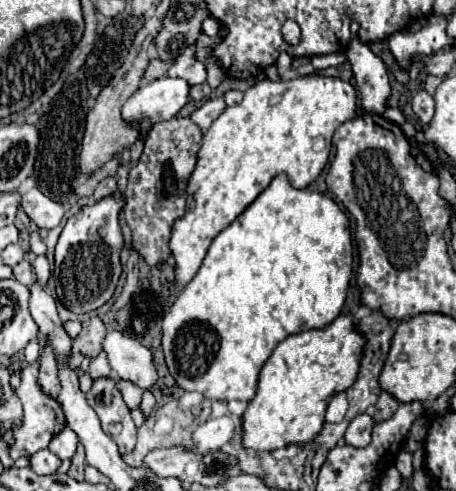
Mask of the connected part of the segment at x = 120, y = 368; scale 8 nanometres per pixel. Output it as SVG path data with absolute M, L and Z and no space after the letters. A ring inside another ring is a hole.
M111 331L103 341L103 351L109 355L111 369L121 379L135 383L145 391L153 391L159 375L153 363L153 355L147 347L119 331Z

